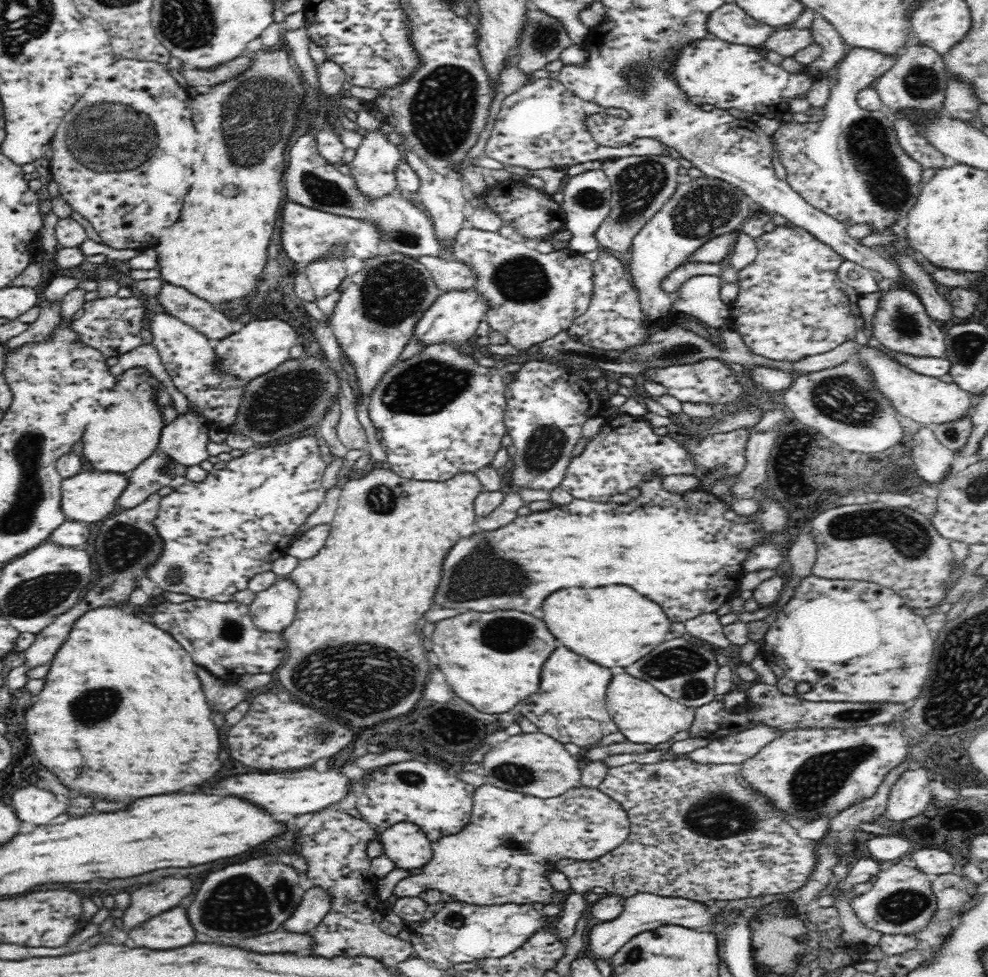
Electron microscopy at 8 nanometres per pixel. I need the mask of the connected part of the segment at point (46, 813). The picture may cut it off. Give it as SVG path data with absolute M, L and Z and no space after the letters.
M40 783L29 784L16 790L12 796L14 810L22 822L48 824L52 818L66 812L66 804Z

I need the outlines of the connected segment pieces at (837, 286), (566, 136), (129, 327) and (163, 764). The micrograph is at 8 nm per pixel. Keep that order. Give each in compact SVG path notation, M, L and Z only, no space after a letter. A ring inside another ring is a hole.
M788 220L786 225L778 225L772 231L764 232L760 236L754 238L758 248L757 258L747 268L738 271L738 277L740 278L739 287L740 292L736 296L736 299L730 303L730 319L733 322L733 328L743 338L746 346L754 354L759 354L764 358L770 358L770 360L786 360L786 362L798 362L802 358L813 357L817 354L824 354L825 352L834 350L837 346L844 344L848 341L854 341L858 326L856 326L856 318L861 316L860 308L858 307L857 300L861 294L855 290L851 290L844 283L839 280L838 269L846 259L842 255L838 255L838 252L834 251L832 247L826 245L825 242L820 242L817 236L814 236L811 232L792 224Z
M540 78L502 100L494 128L485 143L485 156L502 164L542 170L569 168L590 160L613 160L627 156L654 156L666 153L666 146L655 138L639 138L632 144L620 148L598 144L584 125L584 118L605 111L607 110L603 106L582 100L570 92L558 79Z
M97 297L86 300L82 308L73 315L69 328L76 333L76 339L82 345L96 348L106 358L119 357L124 352L138 348L142 343L142 320L146 317L142 302L137 297Z
M98 606L98 608L87 610L78 620L74 621L70 632L68 632L68 638L62 642L62 646L56 650L54 658L49 662L44 686L34 699L32 706L26 711L25 720L34 755L38 757L45 768L50 768L62 780L62 784L66 784L70 790L80 788L80 792L86 796L104 794L106 800L132 802L132 800L144 798L144 796L168 794L168 792L178 792L186 786L198 786L198 784L206 782L208 778L212 778L216 774L216 770L222 766L222 762L218 762L220 734L212 722L210 705L206 702L200 679L196 675L198 665L167 630L158 628L154 623L144 620L138 614L124 611L122 607ZM90 690L114 690L114 694L84 694ZM104 708L108 708L106 716L102 716Z

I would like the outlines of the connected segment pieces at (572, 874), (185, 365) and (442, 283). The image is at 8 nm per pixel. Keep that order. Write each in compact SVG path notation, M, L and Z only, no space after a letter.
M686 756L678 758L665 757L655 764L624 764L624 766L616 766L607 771L606 777L597 786L603 794L610 796L627 814L630 821L630 832L628 838L620 844L602 854L601 857L594 860L576 860L575 858L560 858L555 862L555 869L566 875L570 881L570 888L576 893L590 893L592 888L600 886L605 888L607 893L621 894L625 899L638 893L657 894L666 897L686 897L688 900L696 900L698 902L706 902L707 900L736 900L736 898L754 898L754 896L768 896L768 894L793 894L800 890L806 881L810 881L810 876L814 874L816 866L818 866L817 846L820 841L804 839L798 835L798 822L794 818L787 818L781 814L778 809L766 800L763 796L754 792L748 786L744 785L742 780L736 778L737 766L728 764L702 764L690 761Z
M159 313L152 316L149 330L152 334L151 343L158 349L160 360L178 391L186 395L189 404L201 412L210 425L226 429L238 414L238 406L245 392L245 383L224 373L218 373L216 353L208 343L208 337L182 320L167 313Z
M430 256L417 258L431 273L434 283L441 293L466 292L474 287L475 277L468 266L448 259Z

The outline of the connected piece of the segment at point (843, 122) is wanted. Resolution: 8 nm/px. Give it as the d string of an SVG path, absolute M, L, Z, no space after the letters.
M852 47L848 49L845 57L835 66L834 70L828 71L828 73L835 72L835 77L837 78L836 83L830 87L828 100L824 106L818 106L811 109L809 113L813 116L822 116L822 119L816 122L806 122L799 123L794 120L789 120L781 124L779 128L769 136L770 147L772 147L772 152L774 157L779 159L779 162L782 163L786 170L787 183L804 199L808 204L814 206L814 208L829 214L832 218L836 219L844 225L868 225L870 227L870 234L880 233L884 230L888 230L891 235L894 235L892 227L896 223L906 223L906 218L909 215L910 209L916 204L918 195L920 194L921 186L924 181L922 181L922 172L924 172L923 166L917 161L914 160L911 156L908 156L904 149L901 147L900 142L898 142L898 135L894 123L888 120L887 115L884 111L881 112L872 112L871 110L864 110L857 104L857 92L860 92L862 89L868 88L876 78L880 78L887 70L890 70L891 66L894 66L894 63L897 61L898 53L894 55L888 55L888 53L880 53L868 48L858 48Z

